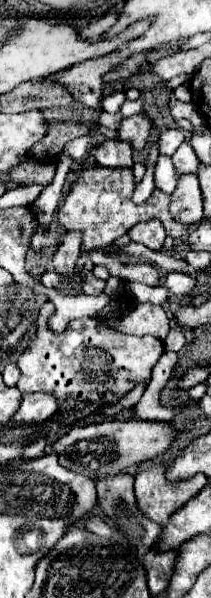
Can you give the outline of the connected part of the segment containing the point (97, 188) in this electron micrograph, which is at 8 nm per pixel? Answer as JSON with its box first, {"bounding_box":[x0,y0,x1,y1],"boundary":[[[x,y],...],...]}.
{"bounding_box":[59,165,189,251],"boundary":[[[101,165],[87,167],[81,177],[71,187],[63,207],[59,209],[59,225],[67,231],[79,229],[85,231],[83,239],[83,251],[93,249],[105,249],[111,247],[113,241],[121,235],[125,235],[133,225],[145,221],[145,219],[159,219],[165,225],[165,231],[169,237],[183,237],[189,229],[189,225],[177,223],[173,215],[169,213],[169,201],[171,195],[163,193],[161,189],[153,189],[151,197],[145,203],[133,203],[133,191],[137,183],[133,179],[131,169],[105,169]]]}

